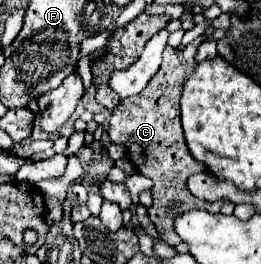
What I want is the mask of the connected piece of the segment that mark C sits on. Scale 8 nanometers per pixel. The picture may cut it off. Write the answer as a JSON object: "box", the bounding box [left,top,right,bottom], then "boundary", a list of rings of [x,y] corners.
{"box":[108,46,234,246],"boundary":[[[166,46],[164,60],[156,76],[148,82],[148,86],[140,94],[120,102],[120,106],[112,112],[110,126],[108,126],[110,140],[116,144],[126,144],[128,158],[132,160],[134,168],[142,176],[150,176],[154,180],[154,186],[152,186],[154,204],[148,210],[148,214],[160,238],[166,240],[170,246],[182,244],[180,236],[174,232],[174,212],[168,210],[172,202],[176,200],[182,202],[178,208],[204,208],[204,210],[224,212],[224,214],[234,212],[234,204],[230,200],[206,202],[196,196],[190,196],[190,190],[186,188],[188,176],[196,172],[208,172],[208,168],[202,162],[196,162],[192,154],[188,154],[188,146],[184,142],[184,132],[182,132],[182,122],[180,122],[180,96],[182,96],[184,82],[186,82],[184,64],[180,62],[178,52]]]}

